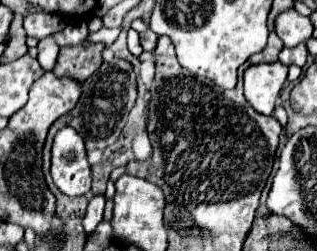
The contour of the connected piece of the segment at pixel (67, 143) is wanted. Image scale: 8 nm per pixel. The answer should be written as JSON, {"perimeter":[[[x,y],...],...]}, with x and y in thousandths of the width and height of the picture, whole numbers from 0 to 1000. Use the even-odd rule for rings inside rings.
{"perimeter":[[[199,506],[167,562],[161,705],[205,777],[274,777],[287,753],[287,665],[268,618],[268,570],[224,506]]]}

